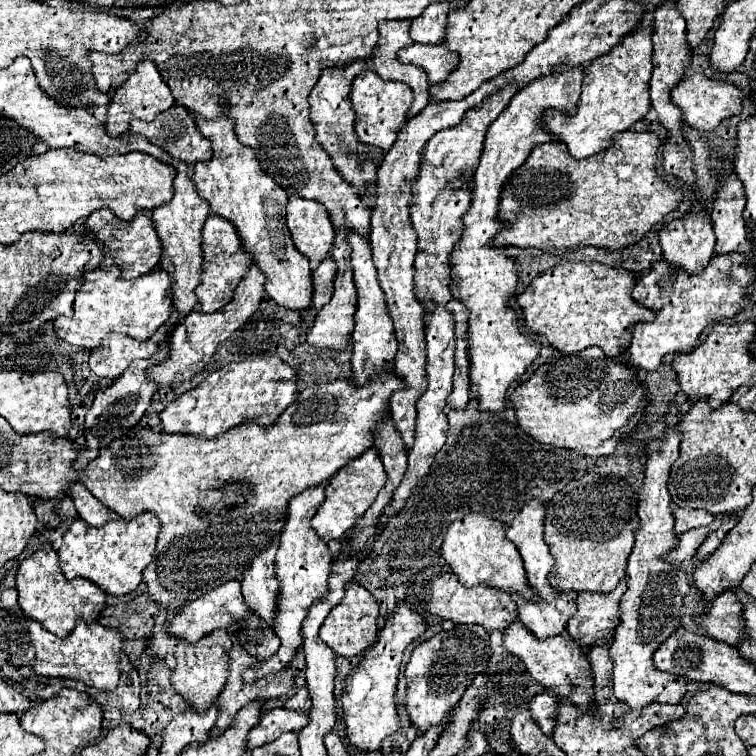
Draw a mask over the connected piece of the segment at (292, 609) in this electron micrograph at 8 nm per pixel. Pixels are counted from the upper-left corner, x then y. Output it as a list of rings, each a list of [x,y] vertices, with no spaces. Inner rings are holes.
[[[327,482],[309,488],[297,496],[293,496],[289,500],[289,514],[287,514],[287,524],[281,532],[281,542],[279,542],[279,550],[275,556],[275,576],[279,580],[279,592],[277,592],[277,606],[275,606],[275,622],[273,622],[273,630],[281,640],[281,648],[277,650],[277,654],[269,660],[263,660],[261,664],[247,668],[243,672],[243,680],[245,682],[255,682],[261,676],[267,674],[277,674],[283,668],[287,668],[291,664],[291,660],[297,656],[297,650],[303,644],[303,630],[301,624],[309,614],[309,608],[313,606],[313,602],[325,598],[325,594],[329,592],[327,588],[327,580],[331,574],[331,564],[333,564],[333,554],[329,550],[329,546],[313,532],[309,520],[315,516],[317,508],[321,506],[325,494]]]

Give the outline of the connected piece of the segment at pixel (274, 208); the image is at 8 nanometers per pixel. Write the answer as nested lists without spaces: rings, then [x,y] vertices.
[[[191,112],[197,130],[203,138],[211,142],[213,158],[209,162],[199,162],[193,166],[193,182],[201,198],[205,198],[213,210],[233,222],[239,236],[253,254],[255,262],[267,276],[265,292],[279,304],[293,312],[303,312],[313,300],[313,278],[309,272],[309,260],[295,248],[291,234],[285,224],[287,192],[277,186],[277,182],[265,174],[261,160],[251,146],[245,146],[235,136],[235,120],[229,116],[219,116],[215,120],[205,120],[197,112]]]

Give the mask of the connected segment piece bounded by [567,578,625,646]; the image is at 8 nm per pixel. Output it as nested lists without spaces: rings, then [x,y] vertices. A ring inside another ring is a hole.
[[[625,578],[609,594],[577,594],[577,612],[567,622],[569,638],[581,646],[593,646],[599,638],[609,638],[619,624],[619,600],[625,592]]]

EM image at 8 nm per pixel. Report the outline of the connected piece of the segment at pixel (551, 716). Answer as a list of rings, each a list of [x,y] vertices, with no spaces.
[[[541,692],[529,700],[529,712],[537,722],[537,726],[541,728],[541,732],[547,736],[551,736],[555,728],[555,716],[557,716],[555,704],[557,704],[557,698],[549,696],[547,692]]]

